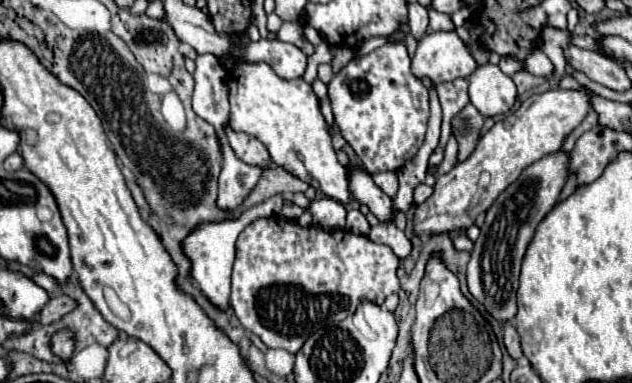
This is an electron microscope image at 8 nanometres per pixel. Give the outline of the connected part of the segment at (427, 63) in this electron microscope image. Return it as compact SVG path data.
M455 31L427 33L419 41L417 51L411 59L411 73L417 79L427 77L435 85L453 81L457 77L467 79L475 69L475 59Z

